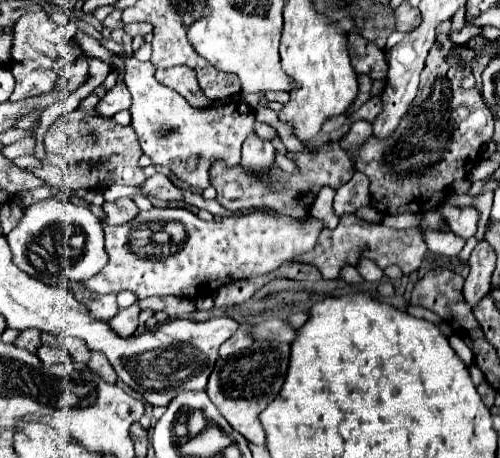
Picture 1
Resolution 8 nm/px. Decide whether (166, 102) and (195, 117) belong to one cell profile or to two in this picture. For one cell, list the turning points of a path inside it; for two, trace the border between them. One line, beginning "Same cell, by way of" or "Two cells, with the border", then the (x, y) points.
Same cell, by way of (182, 114)

